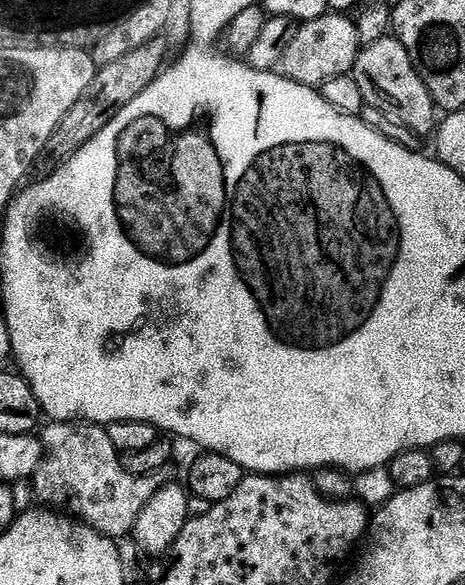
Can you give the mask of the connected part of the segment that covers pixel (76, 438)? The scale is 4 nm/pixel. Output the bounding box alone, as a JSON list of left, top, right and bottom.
[32,422,162,539]

